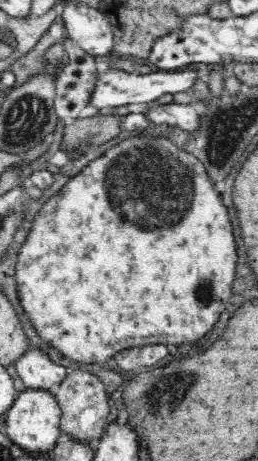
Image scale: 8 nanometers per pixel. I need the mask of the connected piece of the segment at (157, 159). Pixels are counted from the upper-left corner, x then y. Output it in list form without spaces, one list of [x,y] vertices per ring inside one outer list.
[[[132,137],[110,147],[101,157],[89,162],[81,173],[72,176],[64,188],[60,188],[52,198],[44,203],[40,212],[34,216],[32,234],[17,257],[16,281],[20,304],[30,325],[37,330],[38,336],[64,358],[78,364],[100,364],[114,359],[122,350],[136,348],[142,344],[184,344],[196,342],[208,334],[218,322],[228,298],[230,286],[236,276],[236,244],[230,224],[230,216],[220,200],[220,194],[214,190],[204,166],[195,156],[179,149],[166,137]]]

